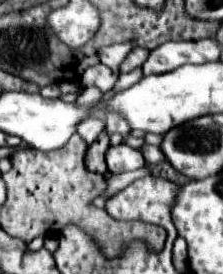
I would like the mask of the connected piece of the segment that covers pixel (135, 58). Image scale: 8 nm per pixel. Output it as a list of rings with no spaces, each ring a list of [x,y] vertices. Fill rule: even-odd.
[[[140,47],[132,49],[132,51],[128,53],[128,57],[124,59],[120,71],[122,71],[122,73],[130,73],[130,71],[134,71],[136,67],[142,67],[142,63],[144,63],[146,57],[148,57],[148,53],[150,53],[148,49],[140,49]]]

